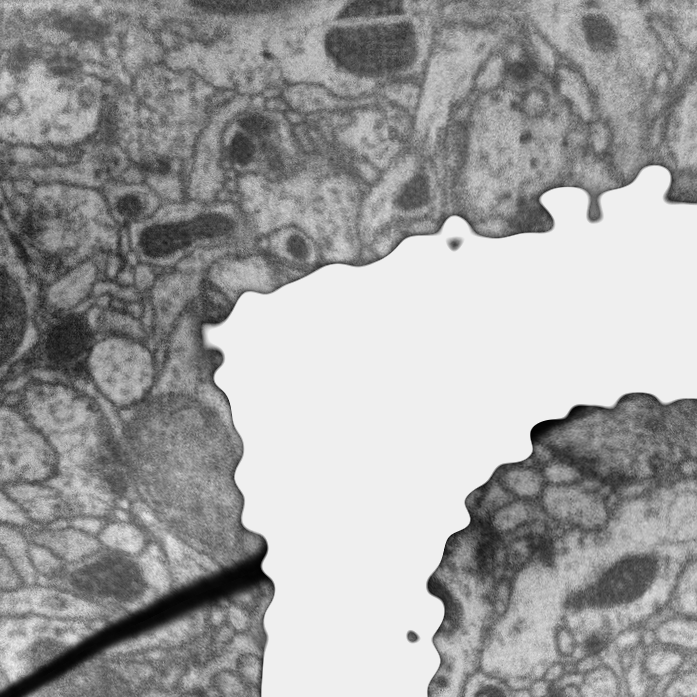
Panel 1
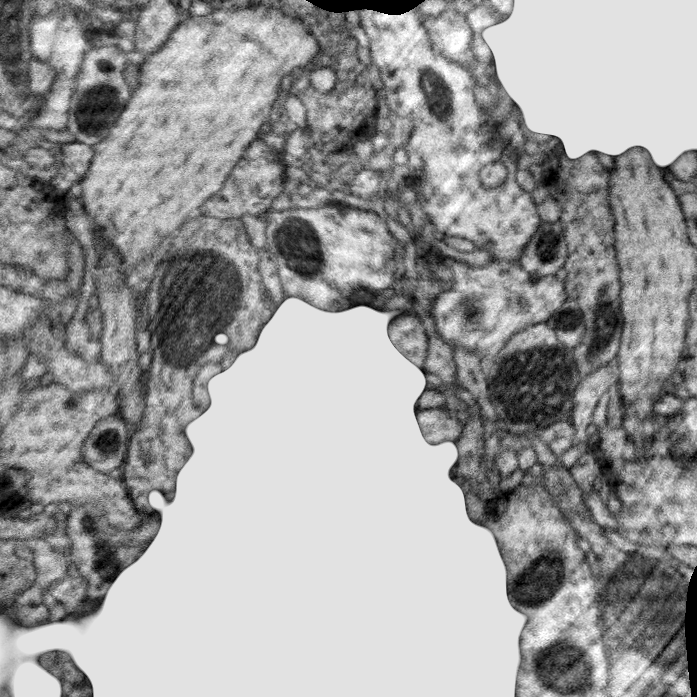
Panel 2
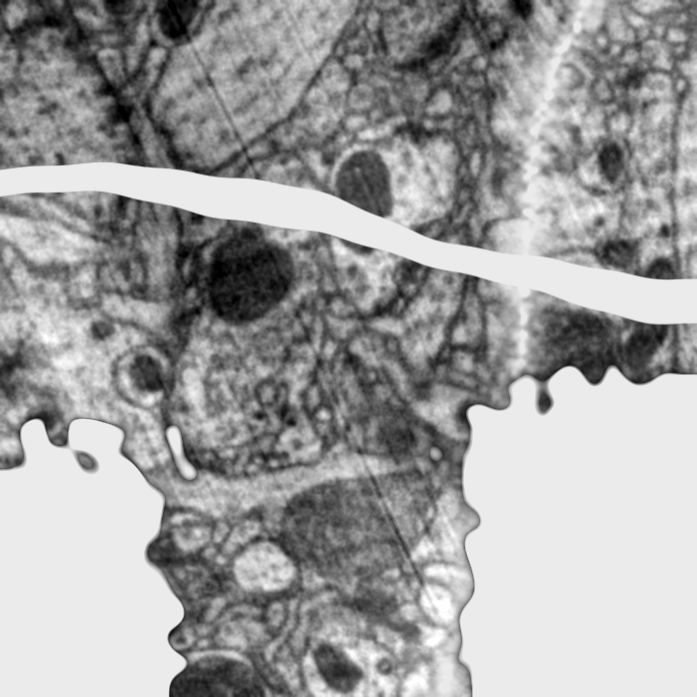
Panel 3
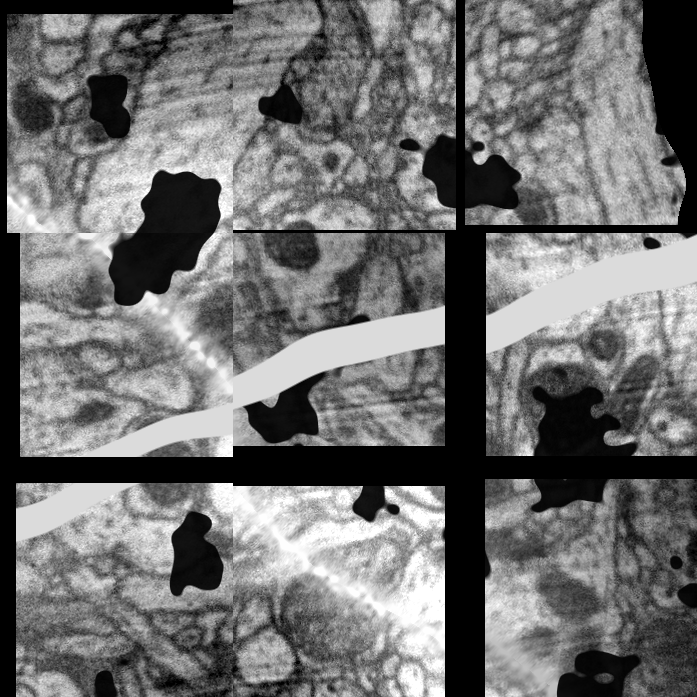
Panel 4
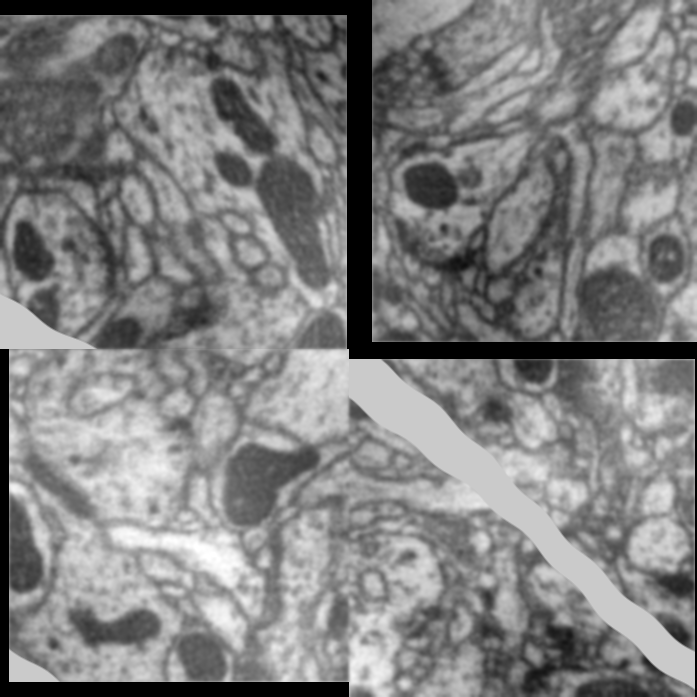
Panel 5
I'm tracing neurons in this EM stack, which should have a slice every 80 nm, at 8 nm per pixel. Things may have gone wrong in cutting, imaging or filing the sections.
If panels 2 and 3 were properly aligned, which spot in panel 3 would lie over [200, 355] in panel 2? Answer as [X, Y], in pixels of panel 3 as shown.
[254, 319]

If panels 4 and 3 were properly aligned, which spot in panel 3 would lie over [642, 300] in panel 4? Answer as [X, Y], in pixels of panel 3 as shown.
[653, 211]

